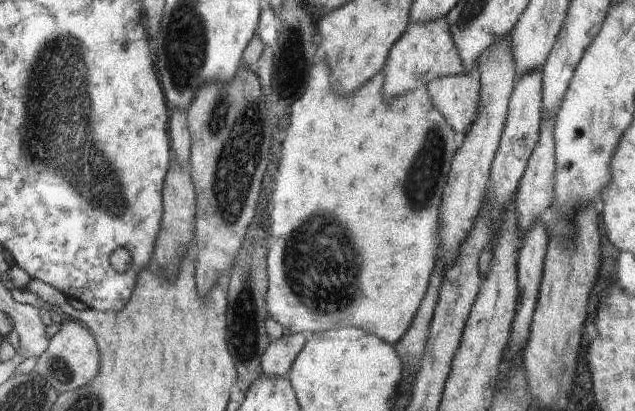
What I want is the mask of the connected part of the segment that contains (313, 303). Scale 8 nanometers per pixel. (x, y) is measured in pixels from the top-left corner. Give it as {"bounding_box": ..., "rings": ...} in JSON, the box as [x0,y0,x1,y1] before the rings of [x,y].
{"bounding_box":[266,54,462,346],"rings":[[[319,54],[318,59],[311,67],[307,86],[305,92],[290,106],[290,115],[283,121],[285,123],[284,132],[282,132],[281,139],[281,154],[279,154],[279,166],[277,166],[277,176],[275,176],[275,186],[272,186],[271,194],[269,195],[268,204],[271,208],[268,218],[269,224],[269,236],[271,236],[271,246],[267,251],[267,272],[268,276],[268,289],[266,292],[266,307],[269,316],[278,321],[280,325],[285,328],[289,328],[294,333],[311,334],[311,332],[321,332],[321,330],[329,330],[329,328],[335,328],[337,324],[339,326],[353,326],[355,328],[367,328],[367,332],[373,332],[375,336],[382,338],[387,344],[394,346],[402,339],[402,336],[410,330],[418,311],[421,308],[422,300],[426,296],[426,291],[429,290],[429,284],[431,276],[433,276],[434,268],[436,267],[437,258],[439,256],[440,238],[438,235],[441,224],[441,202],[445,195],[446,184],[449,180],[449,172],[453,158],[458,152],[458,148],[462,146],[457,140],[455,140],[455,129],[446,121],[446,117],[439,112],[439,109],[434,105],[434,101],[431,100],[430,93],[428,91],[428,84],[425,82],[419,82],[415,87],[415,92],[407,92],[407,96],[399,96],[399,100],[389,100],[385,104],[385,98],[381,94],[381,86],[383,86],[384,72],[381,70],[379,74],[375,75],[375,80],[371,80],[371,84],[367,84],[367,88],[363,88],[363,92],[355,92],[355,96],[344,97],[339,96],[335,92],[333,85],[330,83],[330,65],[325,60],[325,56]]]}

